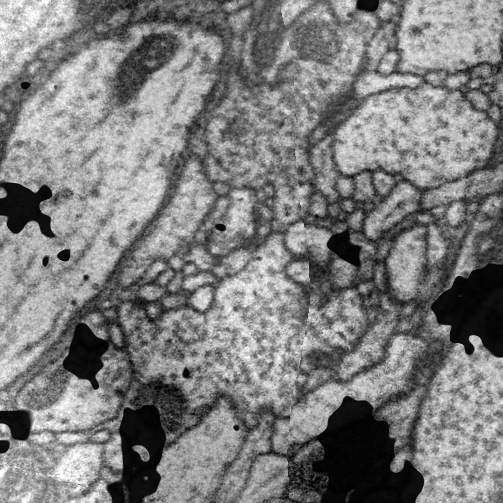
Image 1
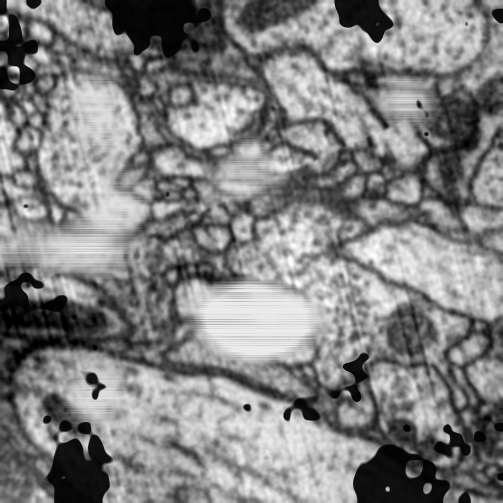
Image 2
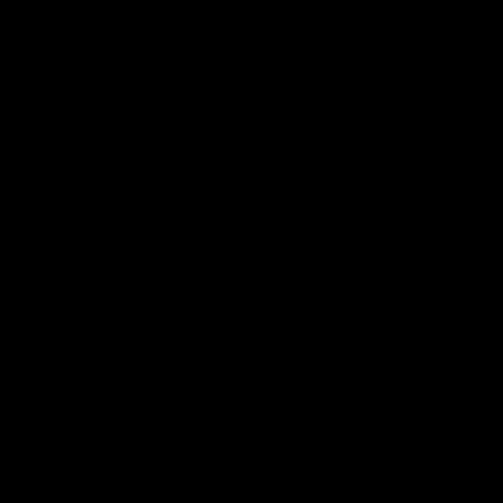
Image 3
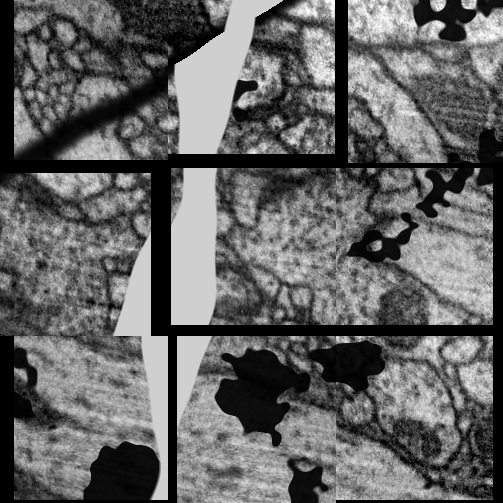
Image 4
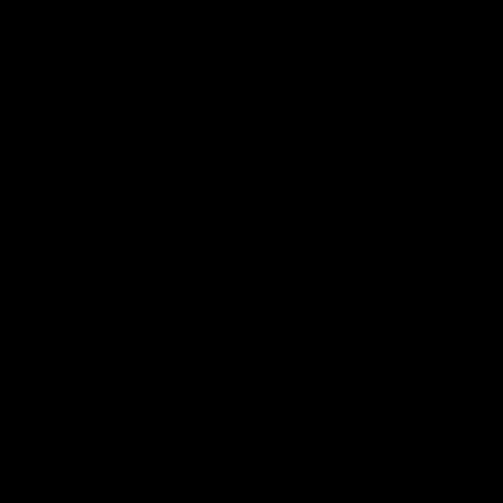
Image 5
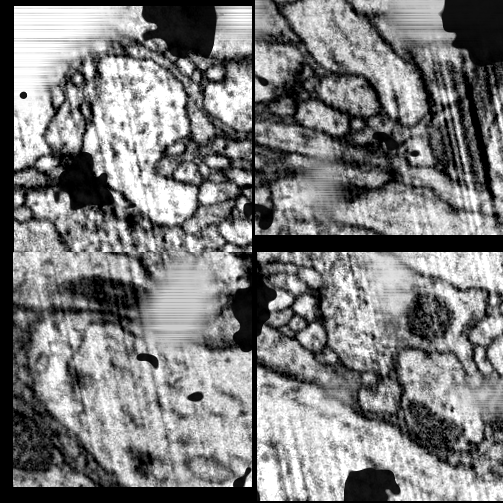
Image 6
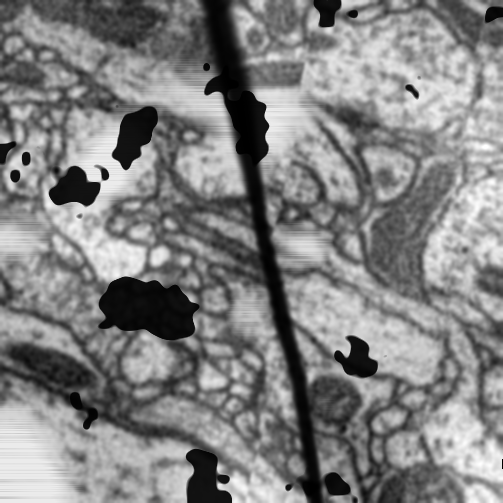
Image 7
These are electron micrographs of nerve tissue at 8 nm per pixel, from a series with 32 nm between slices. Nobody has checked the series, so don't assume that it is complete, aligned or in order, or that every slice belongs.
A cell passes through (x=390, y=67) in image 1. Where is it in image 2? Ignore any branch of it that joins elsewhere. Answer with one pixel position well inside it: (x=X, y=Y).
(x=25, y=178)

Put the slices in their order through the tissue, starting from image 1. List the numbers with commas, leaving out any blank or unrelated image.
1, 4, 2, 6, 7

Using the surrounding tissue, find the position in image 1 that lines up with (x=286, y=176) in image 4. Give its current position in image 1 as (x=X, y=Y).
(x=320, y=281)

